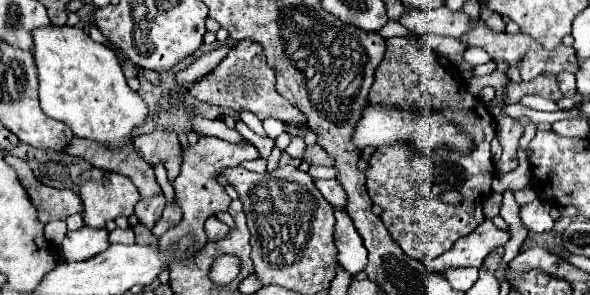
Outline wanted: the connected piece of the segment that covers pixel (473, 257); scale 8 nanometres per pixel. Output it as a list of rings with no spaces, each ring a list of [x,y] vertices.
[[[486,219],[480,227],[476,227],[468,237],[458,239],[452,249],[448,249],[448,253],[442,253],[440,257],[428,259],[426,267],[432,273],[444,273],[444,269],[448,267],[480,267],[484,257],[496,249],[506,245],[506,241],[510,239],[508,231],[498,229],[490,219]]]

